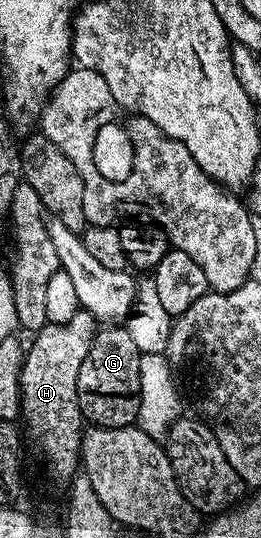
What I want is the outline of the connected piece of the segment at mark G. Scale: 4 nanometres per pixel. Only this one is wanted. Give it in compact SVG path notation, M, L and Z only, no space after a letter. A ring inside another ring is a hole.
M102 327L97 330L88 347L88 355L84 355L84 363L80 363L80 375L78 376L78 402L83 418L91 426L99 429L115 429L125 425L134 425L138 420L140 411L140 345L136 342L135 334L126 327ZM106 389L114 397L118 397L118 417L114 413L102 413L102 405L110 401Z

